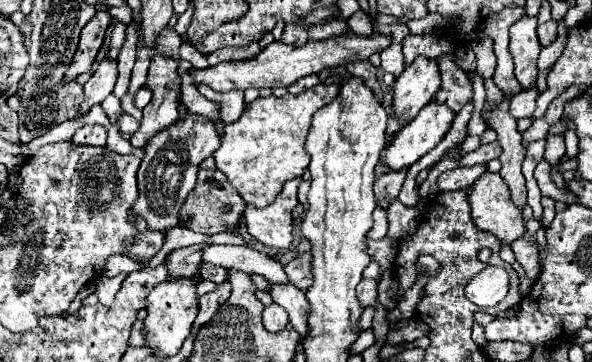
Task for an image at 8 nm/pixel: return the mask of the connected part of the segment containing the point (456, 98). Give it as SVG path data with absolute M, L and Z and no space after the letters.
M455 52L443 54L437 58L439 72L441 72L441 88L437 90L433 102L445 104L455 114L473 98L473 84L455 62Z

